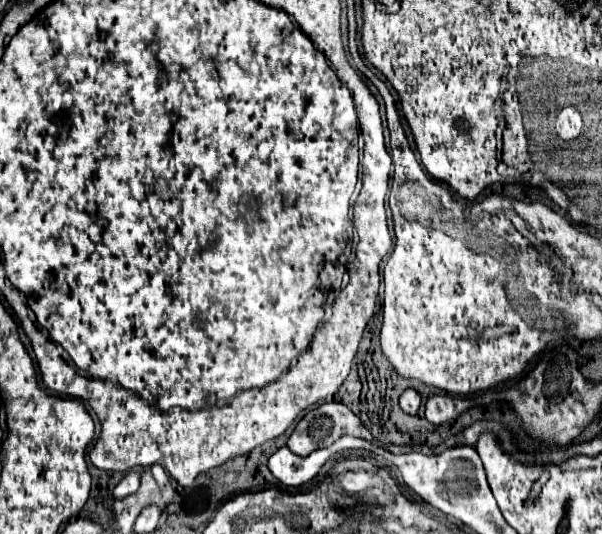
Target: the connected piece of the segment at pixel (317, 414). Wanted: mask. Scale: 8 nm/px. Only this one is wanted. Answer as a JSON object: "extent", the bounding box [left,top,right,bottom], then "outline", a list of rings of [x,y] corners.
{"extent":[288,403,378,457],"outline":[[[324,403],[304,415],[290,435],[288,447],[300,457],[308,457],[316,449],[330,447],[342,435],[378,443],[344,403]]]}

